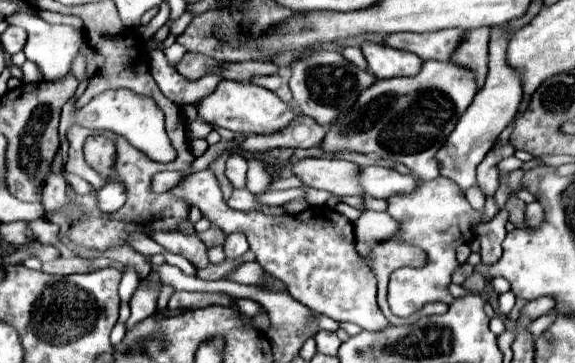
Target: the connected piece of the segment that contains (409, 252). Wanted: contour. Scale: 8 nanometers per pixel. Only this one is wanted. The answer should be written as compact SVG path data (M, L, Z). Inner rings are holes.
M386 241L386 243L380 243L380 245L372 247L372 259L368 259L368 265L372 265L372 271L374 271L374 273L376 273L376 277L378 277L378 289L380 289L380 301L378 301L378 305L380 305L380 309L382 309L384 317L386 317L392 325L406 325L406 323L412 323L412 321L416 321L416 315L418 315L418 311L416 311L414 315L410 315L410 317L402 319L402 317L392 315L390 307L386 305L386 287L388 287L388 279L390 279L392 271L396 271L396 269L400 269L400 267L418 268L424 266L425 263L426 254L424 251L420 251L420 249L416 249L416 247L410 247L410 245L404 245L404 243Z

